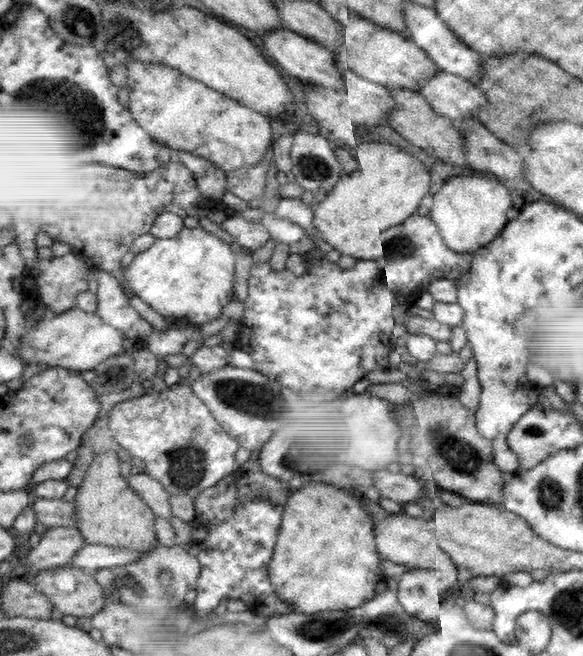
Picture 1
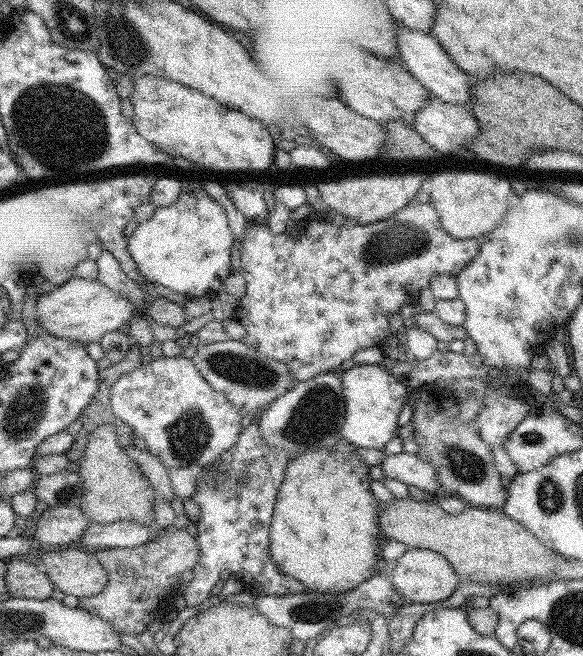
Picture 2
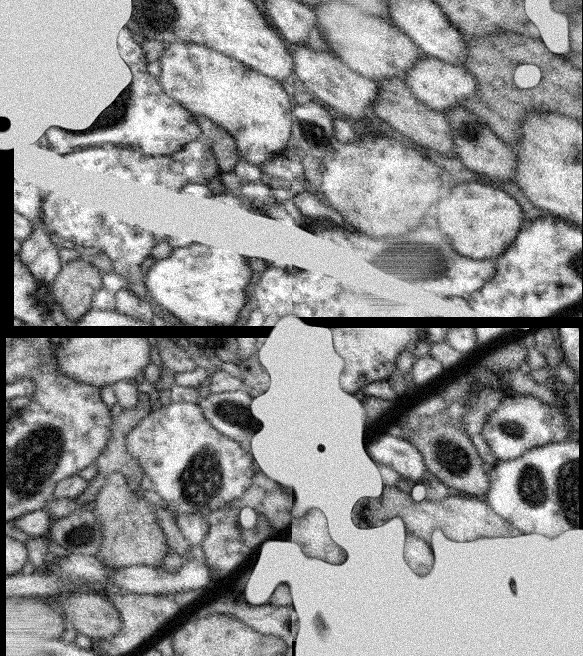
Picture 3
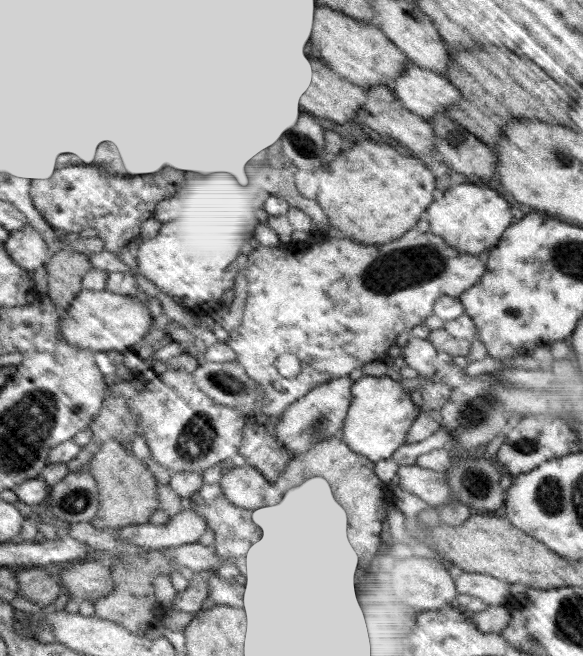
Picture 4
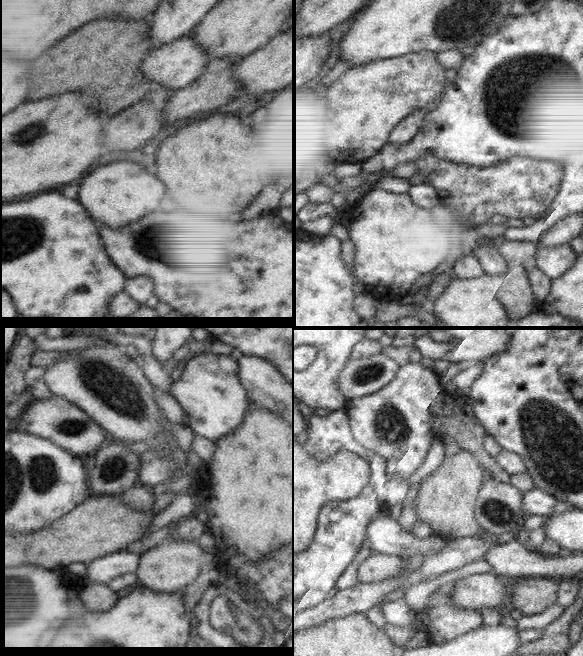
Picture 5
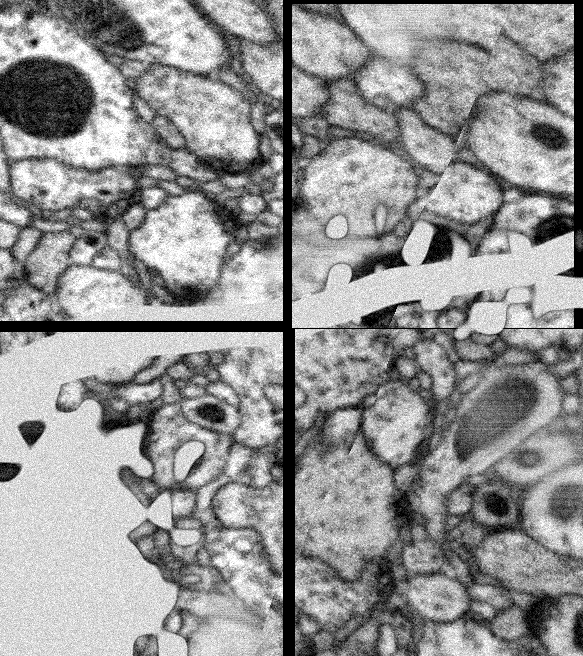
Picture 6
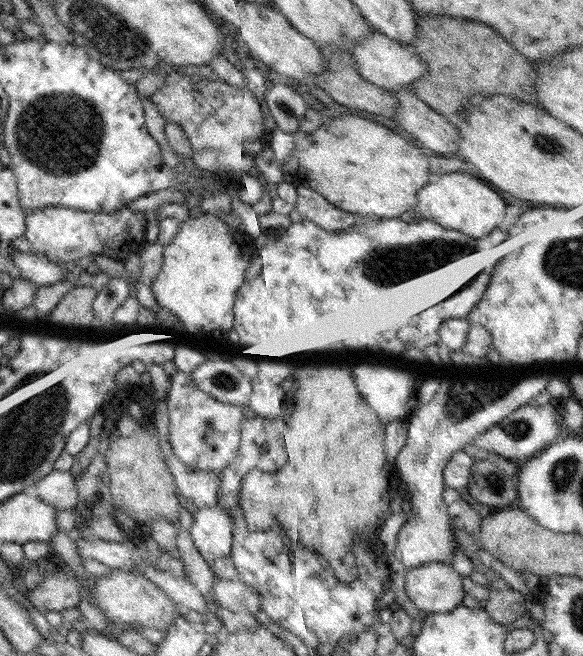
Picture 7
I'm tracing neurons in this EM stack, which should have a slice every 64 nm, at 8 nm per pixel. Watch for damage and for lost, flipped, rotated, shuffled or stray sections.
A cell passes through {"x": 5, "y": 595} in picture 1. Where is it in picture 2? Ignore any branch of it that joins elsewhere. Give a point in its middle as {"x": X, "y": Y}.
{"x": 24, "y": 579}

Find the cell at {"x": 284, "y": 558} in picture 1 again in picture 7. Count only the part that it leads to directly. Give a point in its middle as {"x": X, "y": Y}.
{"x": 330, "y": 464}

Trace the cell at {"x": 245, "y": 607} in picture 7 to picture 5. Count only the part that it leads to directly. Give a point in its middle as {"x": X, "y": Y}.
{"x": 377, "y": 568}

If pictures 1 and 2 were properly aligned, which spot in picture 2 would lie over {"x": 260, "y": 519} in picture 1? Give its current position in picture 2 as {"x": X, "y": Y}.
{"x": 258, "y": 497}

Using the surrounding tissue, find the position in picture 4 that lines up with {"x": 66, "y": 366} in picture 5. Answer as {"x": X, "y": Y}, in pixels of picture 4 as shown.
{"x": 527, "y": 386}

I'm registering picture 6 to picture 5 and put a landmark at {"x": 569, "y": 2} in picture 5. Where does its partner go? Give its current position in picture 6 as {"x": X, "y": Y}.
{"x": 6, "y": 5}

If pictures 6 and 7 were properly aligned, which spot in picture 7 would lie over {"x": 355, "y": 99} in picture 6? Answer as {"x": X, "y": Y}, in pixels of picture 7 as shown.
{"x": 363, "y": 81}

